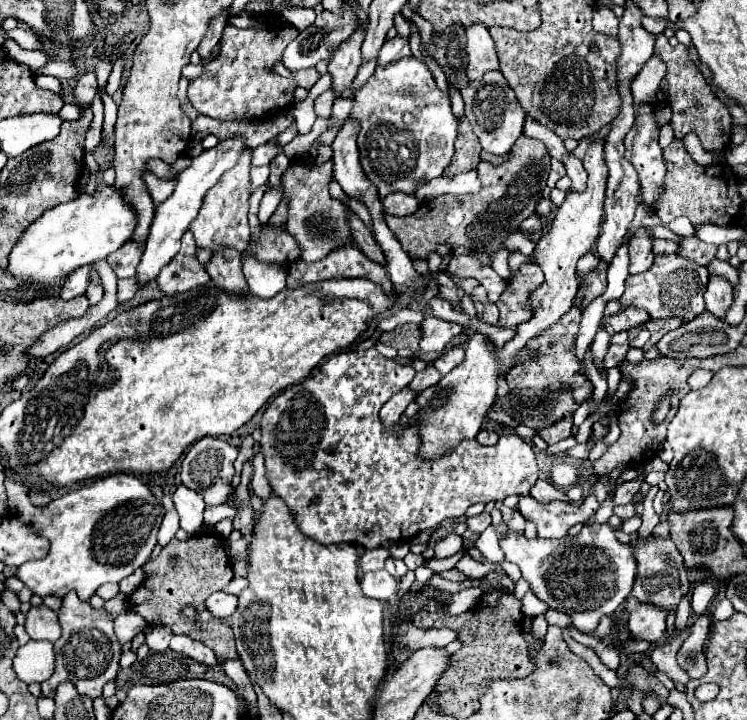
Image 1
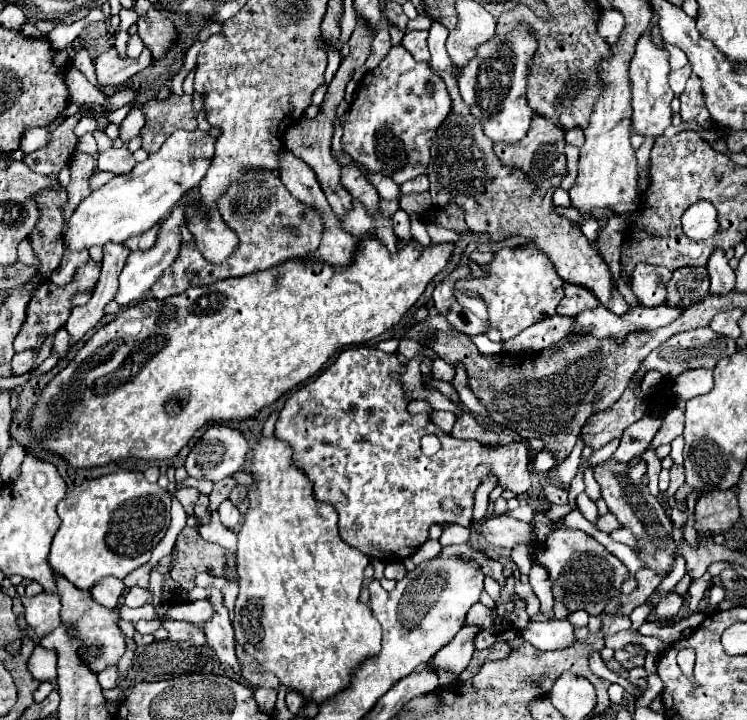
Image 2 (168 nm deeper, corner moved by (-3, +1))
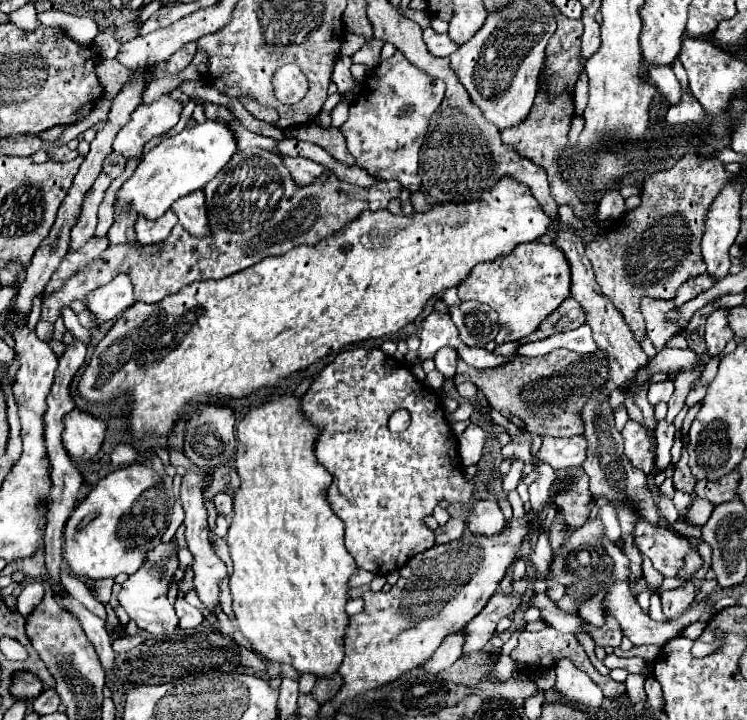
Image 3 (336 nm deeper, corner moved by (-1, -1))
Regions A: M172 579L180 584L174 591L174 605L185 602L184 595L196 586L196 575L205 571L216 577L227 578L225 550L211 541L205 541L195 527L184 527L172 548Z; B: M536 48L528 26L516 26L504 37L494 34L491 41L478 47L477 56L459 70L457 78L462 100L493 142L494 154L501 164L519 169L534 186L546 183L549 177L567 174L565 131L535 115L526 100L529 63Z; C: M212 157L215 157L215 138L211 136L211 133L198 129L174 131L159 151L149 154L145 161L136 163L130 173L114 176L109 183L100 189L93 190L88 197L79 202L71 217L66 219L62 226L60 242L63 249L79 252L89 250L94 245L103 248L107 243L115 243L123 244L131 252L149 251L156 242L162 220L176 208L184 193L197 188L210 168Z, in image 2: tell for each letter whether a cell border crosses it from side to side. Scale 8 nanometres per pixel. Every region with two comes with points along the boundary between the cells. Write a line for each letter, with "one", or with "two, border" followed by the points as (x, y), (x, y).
A: one
B: two, border (534, 114), (527, 131), (513, 144), (493, 144)
C: two, border (159, 224), (156, 223), (146, 231), (130, 236), (122, 243)

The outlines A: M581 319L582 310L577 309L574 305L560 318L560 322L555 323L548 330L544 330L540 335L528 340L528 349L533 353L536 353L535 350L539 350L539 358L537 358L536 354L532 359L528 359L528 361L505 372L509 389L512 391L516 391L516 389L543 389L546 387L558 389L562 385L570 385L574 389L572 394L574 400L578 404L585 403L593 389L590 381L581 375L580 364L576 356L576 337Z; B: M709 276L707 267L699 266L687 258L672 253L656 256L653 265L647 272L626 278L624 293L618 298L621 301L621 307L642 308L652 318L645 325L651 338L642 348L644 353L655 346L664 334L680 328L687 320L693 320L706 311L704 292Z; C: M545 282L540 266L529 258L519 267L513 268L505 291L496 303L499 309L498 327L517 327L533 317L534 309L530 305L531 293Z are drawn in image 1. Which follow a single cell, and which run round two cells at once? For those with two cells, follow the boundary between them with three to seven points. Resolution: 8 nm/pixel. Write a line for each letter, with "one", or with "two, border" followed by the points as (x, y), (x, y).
A: one
B: two, border (652, 319), (679, 316), (686, 320)
C: one

